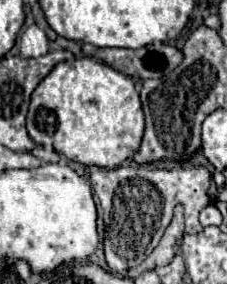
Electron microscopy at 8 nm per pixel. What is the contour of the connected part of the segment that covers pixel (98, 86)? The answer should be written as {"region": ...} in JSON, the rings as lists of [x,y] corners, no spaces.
{"region":[[[91,57],[63,61],[39,83],[31,95],[27,131],[37,145],[53,145],[57,153],[87,167],[115,169],[141,145],[145,121],[129,75],[107,67]]]}

